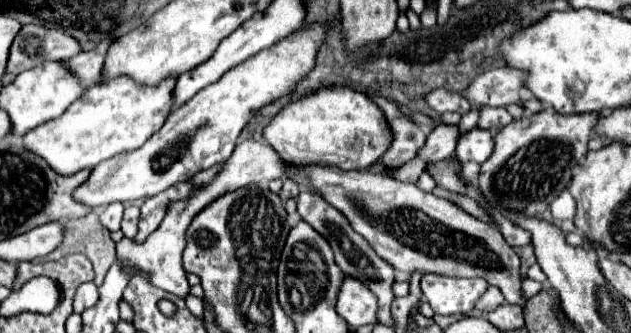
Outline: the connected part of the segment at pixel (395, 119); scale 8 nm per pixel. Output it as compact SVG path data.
M378 97L378 101L374 101L378 107L382 107L382 111L388 115L390 127L394 131L394 141L390 145L390 149L382 155L382 163L386 167L400 167L412 159L416 159L418 151L424 145L424 133L422 127L408 121L408 117L400 117L400 111L388 103L384 97Z

